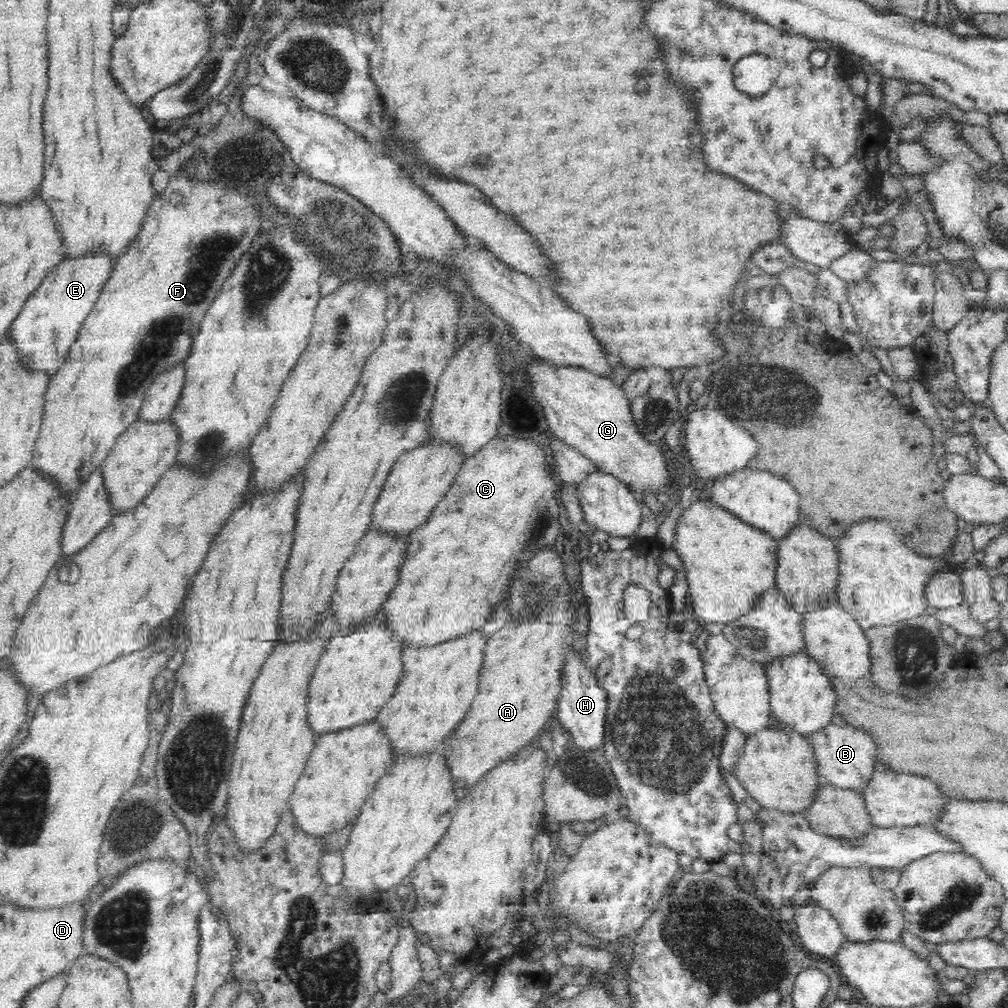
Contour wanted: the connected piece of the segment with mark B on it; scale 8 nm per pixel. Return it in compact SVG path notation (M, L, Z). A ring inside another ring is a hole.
M831 724L820 733L808 737L816 751L820 765L820 775L830 785L843 790L864 791L870 786L876 774L876 761L879 756L878 746L868 731L857 729L852 725Z

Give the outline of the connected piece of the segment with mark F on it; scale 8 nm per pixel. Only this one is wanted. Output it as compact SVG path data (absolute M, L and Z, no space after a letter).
M178 174L171 176L165 190L154 196L140 231L116 258L112 276L80 328L76 342L62 366L51 375L45 398L46 414L32 464L54 475L64 490L72 492L73 498L90 473L103 464L118 437L139 419L148 387L156 377L166 367L189 356L191 342L208 307L236 262L250 250L260 228L260 200L256 202L256 196L248 196L222 181Z

